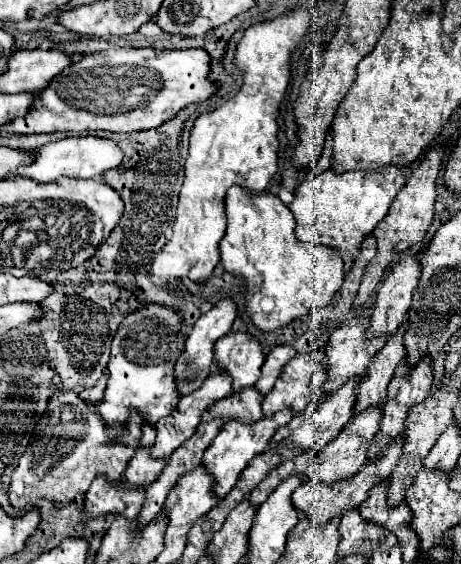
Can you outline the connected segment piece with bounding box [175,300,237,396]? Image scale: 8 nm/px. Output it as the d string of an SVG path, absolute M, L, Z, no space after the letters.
M221 300L217 306L213 306L207 314L203 314L195 326L191 328L187 342L185 342L185 352L181 356L181 360L177 360L175 364L175 384L181 396L187 396L189 392L195 392L199 388L199 384L205 382L205 378L211 374L211 364L213 364L213 356L211 356L211 348L215 346L215 342L225 336L231 326L233 320L237 316L237 308L233 300Z

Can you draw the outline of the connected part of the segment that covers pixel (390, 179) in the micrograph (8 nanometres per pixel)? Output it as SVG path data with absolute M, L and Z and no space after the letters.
M331 168L315 175L308 170L303 184L295 190L295 198L289 210L295 216L295 236L301 242L313 246L333 248L345 262L355 262L365 236L387 216L389 206L397 192L405 186L405 174L399 168L379 168L377 174L347 172L335 174Z

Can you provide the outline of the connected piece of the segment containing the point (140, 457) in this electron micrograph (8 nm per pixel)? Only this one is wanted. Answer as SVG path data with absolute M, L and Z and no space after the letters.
M141 428L141 430L143 430L143 436L139 440L137 454L129 460L129 466L123 474L125 488L131 488L131 490L139 490L139 488L149 486L151 482L155 482L165 466L165 460L163 460L163 464L159 464L159 460L151 460L151 456L149 456L151 444L155 440L155 428Z

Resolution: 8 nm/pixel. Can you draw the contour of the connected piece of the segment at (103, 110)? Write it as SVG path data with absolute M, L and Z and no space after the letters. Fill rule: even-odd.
M111 48L105 52L95 52L83 56L79 62L71 64L63 76L55 76L47 86L47 92L39 94L35 108L25 118L15 118L11 124L1 128L3 136L11 134L33 134L33 132L139 132L157 128L163 122L177 116L189 104L203 102L217 92L217 82L209 78L211 74L211 56L203 48L191 50L135 50L135 48Z

